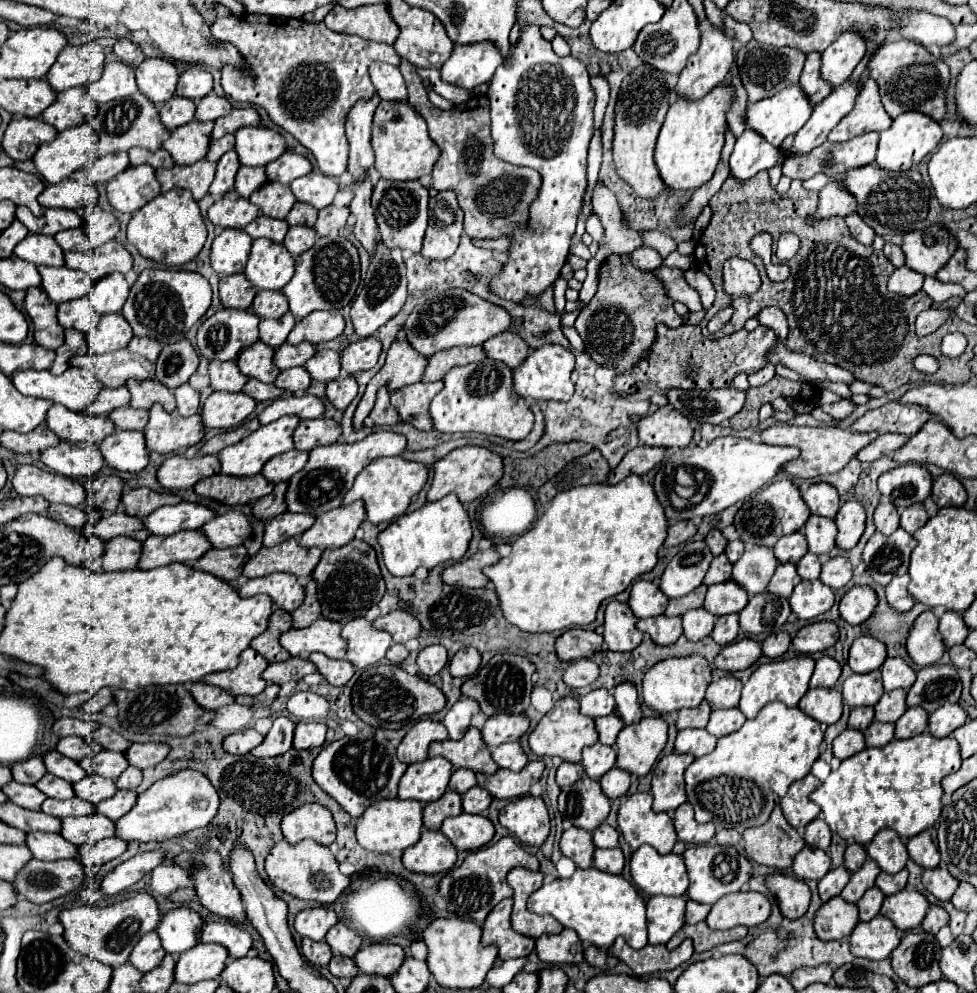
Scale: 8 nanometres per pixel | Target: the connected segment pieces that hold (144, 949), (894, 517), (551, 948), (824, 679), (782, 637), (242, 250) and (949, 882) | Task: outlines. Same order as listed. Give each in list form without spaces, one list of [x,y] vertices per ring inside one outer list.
[[[148,932],[146,936],[142,936],[142,940],[132,950],[130,964],[144,974],[144,972],[150,972],[152,968],[156,968],[164,956],[166,956],[166,952],[160,944],[160,936],[156,932]]]
[[[882,500],[874,512],[876,530],[882,534],[892,534],[900,526],[900,516],[896,506],[890,500]]]
[[[562,930],[560,934],[544,934],[536,940],[536,954],[546,964],[580,964],[584,948],[576,932]]]
[[[822,656],[816,660],[816,670],[812,674],[812,680],[810,680],[810,688],[828,688],[828,686],[834,686],[840,678],[840,672],[842,672],[842,666],[830,658],[830,656]]]
[[[786,632],[780,634],[772,634],[762,642],[762,652],[768,658],[780,658],[790,646],[790,636]]]
[[[236,228],[222,230],[212,242],[212,250],[210,250],[212,268],[220,276],[238,274],[240,264],[248,262],[250,244],[252,238],[244,230],[236,230]]]
[[[940,866],[932,870],[924,870],[922,884],[938,900],[950,900],[958,888],[958,880],[946,868],[940,868]]]

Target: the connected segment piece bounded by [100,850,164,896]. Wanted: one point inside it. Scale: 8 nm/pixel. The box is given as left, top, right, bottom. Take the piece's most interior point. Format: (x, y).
(129, 872)

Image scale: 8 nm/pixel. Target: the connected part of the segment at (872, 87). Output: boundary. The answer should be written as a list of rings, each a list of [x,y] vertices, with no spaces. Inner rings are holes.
[[[868,78],[858,96],[856,96],[856,104],[852,108],[850,114],[846,114],[836,128],[832,128],[832,132],[828,134],[830,142],[846,142],[854,136],[866,134],[866,132],[882,132],[892,124],[892,118],[886,114],[882,102],[880,102],[880,94],[878,94],[878,86],[872,78]]]

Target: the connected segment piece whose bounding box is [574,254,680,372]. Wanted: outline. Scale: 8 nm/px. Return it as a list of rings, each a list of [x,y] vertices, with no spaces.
[[[630,254],[610,256],[598,270],[598,292],[590,304],[582,308],[574,324],[590,358],[604,366],[616,364],[616,372],[626,372],[650,350],[656,340],[656,324],[666,324],[668,328],[678,328],[680,324],[664,284],[660,284],[656,276],[640,274],[642,272],[632,266]]]

